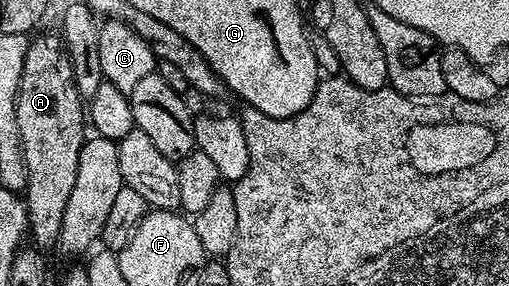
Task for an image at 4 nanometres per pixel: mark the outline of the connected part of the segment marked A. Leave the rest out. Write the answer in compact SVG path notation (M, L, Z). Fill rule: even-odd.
M56 34L44 35L48 36L33 35L29 39L17 94L18 130L21 131L21 146L28 171L28 229L30 240L33 240L31 243L40 250L55 249L59 245L62 214L66 214L66 202L70 199L70 190L74 190L74 178L78 178L78 158L86 139L86 112L74 82L74 70L68 61L68 53L64 51L64 41Z

